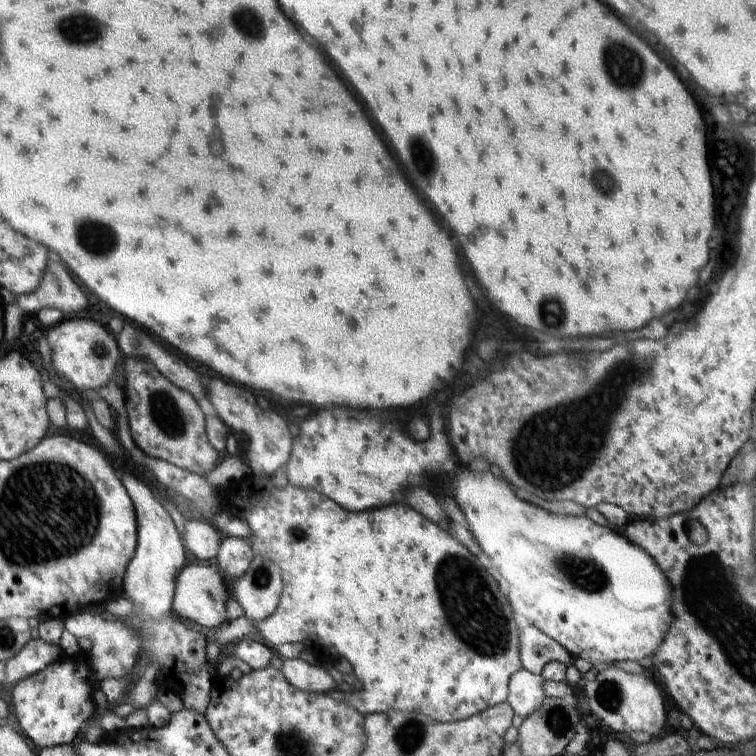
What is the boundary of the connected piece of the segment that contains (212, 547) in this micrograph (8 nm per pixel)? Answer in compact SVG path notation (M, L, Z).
M184 518L184 540L188 552L206 562L218 556L223 535L209 523L208 518Z

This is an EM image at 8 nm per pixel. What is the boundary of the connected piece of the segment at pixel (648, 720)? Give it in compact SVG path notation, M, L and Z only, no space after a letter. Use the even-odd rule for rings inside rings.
M605 666L594 680L583 680L581 685L590 710L612 730L647 732L649 735L652 734L652 739L662 737L656 734L666 724L666 708L660 690L650 678L642 674L630 674L620 668Z

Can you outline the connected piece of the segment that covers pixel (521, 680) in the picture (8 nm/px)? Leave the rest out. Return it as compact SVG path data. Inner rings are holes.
M524 668L512 675L507 702L518 716L526 718L542 706L546 698L544 680L541 675L537 677Z

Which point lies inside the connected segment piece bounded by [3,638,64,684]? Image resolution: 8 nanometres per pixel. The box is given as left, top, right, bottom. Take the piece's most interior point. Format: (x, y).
(37, 654)

